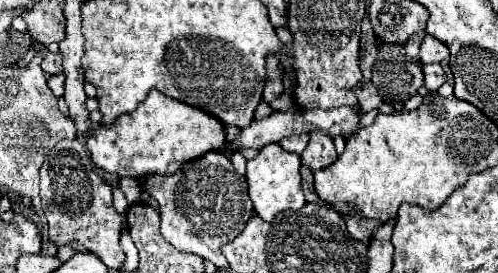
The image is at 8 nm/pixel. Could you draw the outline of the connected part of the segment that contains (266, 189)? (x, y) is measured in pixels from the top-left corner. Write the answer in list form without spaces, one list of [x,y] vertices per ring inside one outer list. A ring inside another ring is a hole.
[[[270,143],[262,147],[254,159],[248,159],[246,181],[248,181],[250,199],[254,203],[254,211],[264,221],[272,221],[276,213],[286,209],[300,209],[306,203],[300,187],[300,157],[284,151],[278,143]]]

